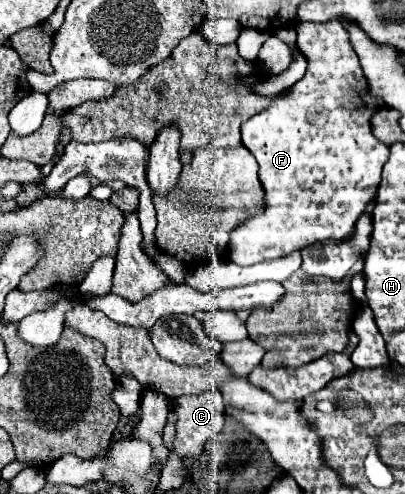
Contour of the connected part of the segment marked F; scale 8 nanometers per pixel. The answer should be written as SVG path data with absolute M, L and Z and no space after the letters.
M302 22L302 26L296 26L296 32L300 52L308 58L304 78L292 86L292 96L288 100L274 102L262 110L262 114L242 124L242 144L260 166L260 182L266 190L268 208L264 214L246 220L232 232L228 258L238 266L282 258L326 238L344 240L354 230L356 220L366 212L366 206L376 198L380 174L388 160L388 146L370 132L370 118L382 108L382 102L370 98L358 56L350 46L342 22Z

